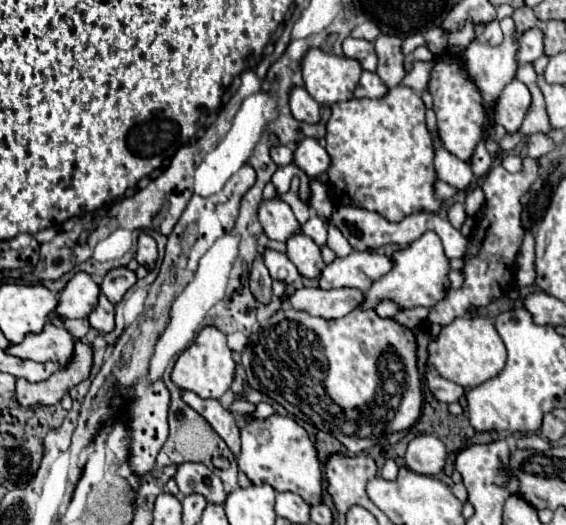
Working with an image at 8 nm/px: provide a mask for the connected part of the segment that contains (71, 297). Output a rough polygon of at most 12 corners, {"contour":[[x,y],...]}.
{"contour":[[77,273],[59,293],[55,313],[87,317],[97,305],[99,285]]}

